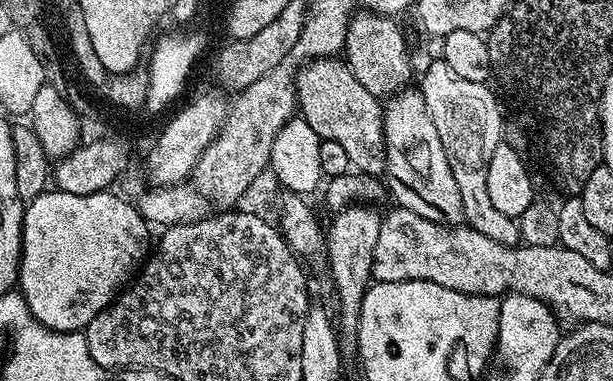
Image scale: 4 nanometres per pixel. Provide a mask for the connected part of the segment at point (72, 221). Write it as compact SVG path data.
M47 189L25 204L22 212L22 260L18 266L17 286L26 299L31 317L48 329L85 329L92 317L110 306L119 292L135 278L147 258L146 238L151 228L133 202L125 203L114 193L107 189L81 195Z

